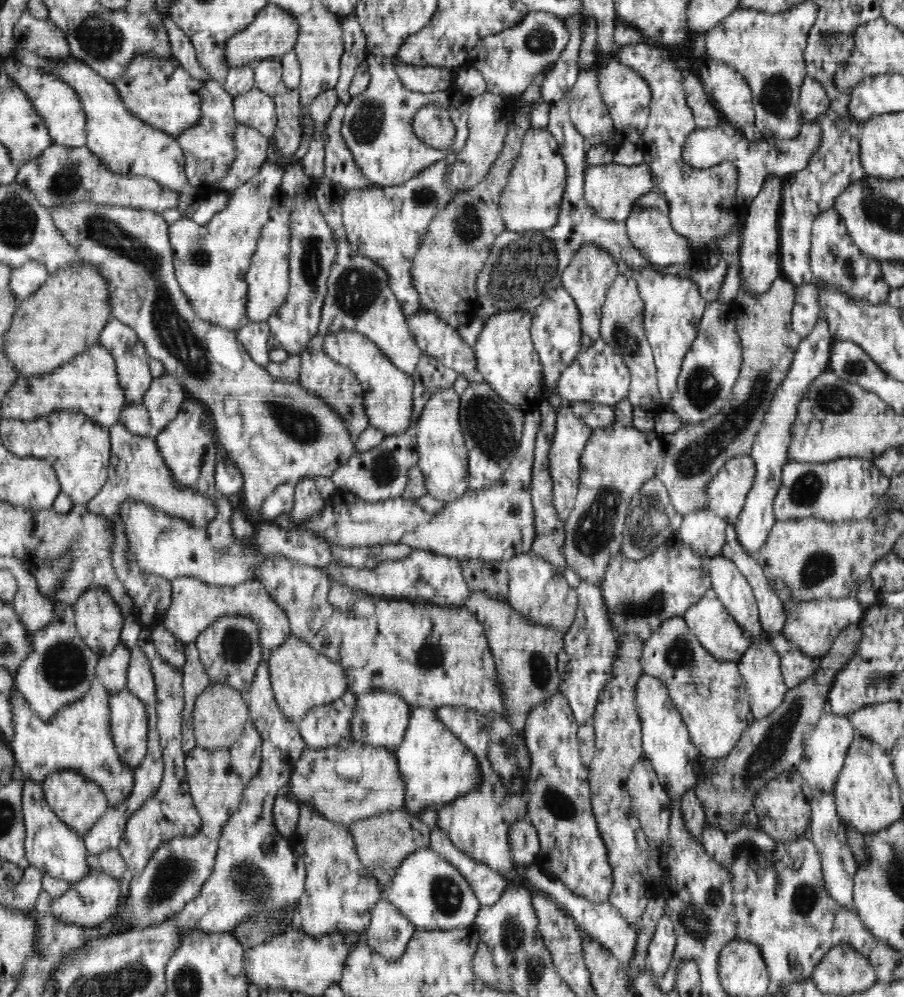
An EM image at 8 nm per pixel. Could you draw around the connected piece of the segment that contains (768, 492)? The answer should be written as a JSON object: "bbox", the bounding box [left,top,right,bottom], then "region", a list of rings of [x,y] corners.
{"bbox":[730,316,834,557],"region":[[[822,316],[819,318],[814,330],[807,337],[804,337],[800,344],[796,348],[796,354],[794,354],[794,363],[792,364],[791,370],[789,371],[786,379],[782,380],[782,384],[778,386],[770,406],[768,406],[767,413],[764,416],[764,424],[760,426],[758,434],[755,436],[754,444],[751,448],[751,453],[749,454],[753,461],[755,462],[755,477],[752,488],[748,491],[746,497],[746,504],[744,504],[744,509],[740,512],[739,517],[736,522],[732,524],[730,529],[735,526],[736,536],[740,546],[750,555],[756,557],[757,551],[762,548],[762,545],[766,542],[767,536],[775,523],[775,513],[773,510],[773,504],[775,496],[777,495],[778,489],[781,483],[781,470],[784,464],[788,461],[789,455],[789,444],[791,441],[791,426],[795,421],[795,416],[797,413],[797,406],[800,399],[806,394],[808,385],[816,378],[820,378],[820,374],[824,374],[829,368],[830,362],[830,351],[831,344],[834,338],[831,336],[831,331],[828,330],[827,320]]]}

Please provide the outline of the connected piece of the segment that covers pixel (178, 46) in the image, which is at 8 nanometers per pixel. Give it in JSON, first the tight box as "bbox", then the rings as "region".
{"bbox":[163,14,210,82],"region":[[[169,14],[163,18],[163,24],[166,33],[168,33],[172,56],[180,61],[182,68],[185,68],[192,78],[202,82],[210,81],[210,74],[200,67],[200,63],[196,60],[196,49],[184,30],[176,25],[175,20]]]}

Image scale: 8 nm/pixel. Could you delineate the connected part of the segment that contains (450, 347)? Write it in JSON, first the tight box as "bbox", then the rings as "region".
{"bbox":[407,310,476,378],"region":[[[420,310],[407,318],[407,325],[415,337],[416,346],[423,353],[435,357],[444,367],[468,378],[476,370],[473,347],[458,335],[458,329],[444,322],[436,313]]]}

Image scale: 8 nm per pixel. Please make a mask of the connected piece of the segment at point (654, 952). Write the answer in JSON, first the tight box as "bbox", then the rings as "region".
{"bbox":[646,915,677,977],"region":[[[662,915],[656,923],[652,940],[648,946],[646,962],[656,977],[663,975],[673,963],[677,938],[669,915]]]}

